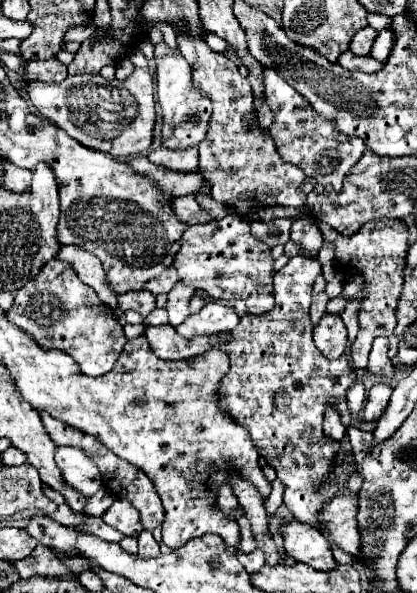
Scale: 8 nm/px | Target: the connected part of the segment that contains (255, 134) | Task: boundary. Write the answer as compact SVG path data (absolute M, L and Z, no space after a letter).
M178 35L178 49L192 67L192 87L204 97L210 97L214 107L210 129L198 143L200 173L208 179L212 197L240 217L252 215L262 205L302 207L306 203L306 193L300 191L304 173L278 157L278 147L274 145L270 131L264 131L258 125L252 87L248 79L238 73L236 63L222 53L212 51L204 41L186 35Z

